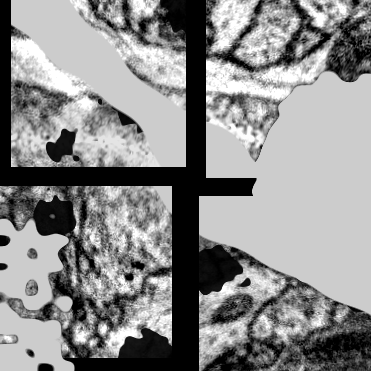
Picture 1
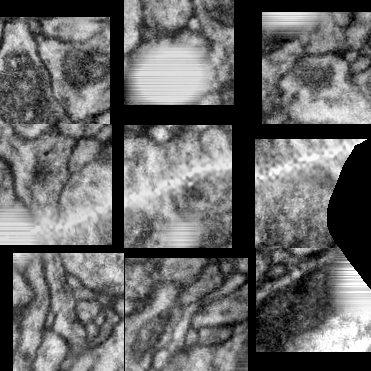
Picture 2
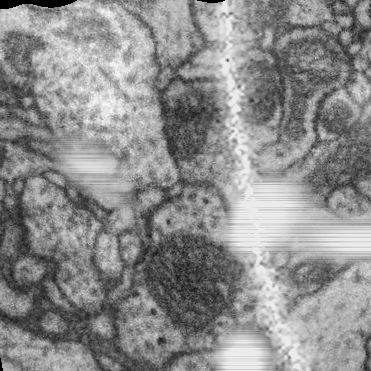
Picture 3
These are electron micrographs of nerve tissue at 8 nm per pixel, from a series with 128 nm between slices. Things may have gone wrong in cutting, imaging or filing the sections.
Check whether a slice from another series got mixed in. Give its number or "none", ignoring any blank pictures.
none

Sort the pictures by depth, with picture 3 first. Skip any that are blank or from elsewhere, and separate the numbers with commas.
3, 2, 1

